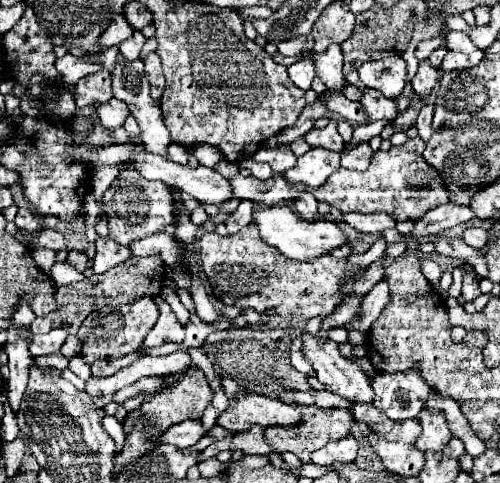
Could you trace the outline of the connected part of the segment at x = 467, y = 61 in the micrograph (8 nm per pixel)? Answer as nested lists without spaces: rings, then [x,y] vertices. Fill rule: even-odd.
[[[475,50],[475,52],[471,52],[471,54],[463,54],[463,52],[449,52],[447,56],[445,56],[445,60],[443,60],[443,64],[441,64],[441,72],[445,74],[445,72],[451,72],[451,70],[463,70],[463,68],[473,68],[473,66],[477,66],[479,62],[481,62],[481,58],[483,58],[483,52],[481,50]]]

